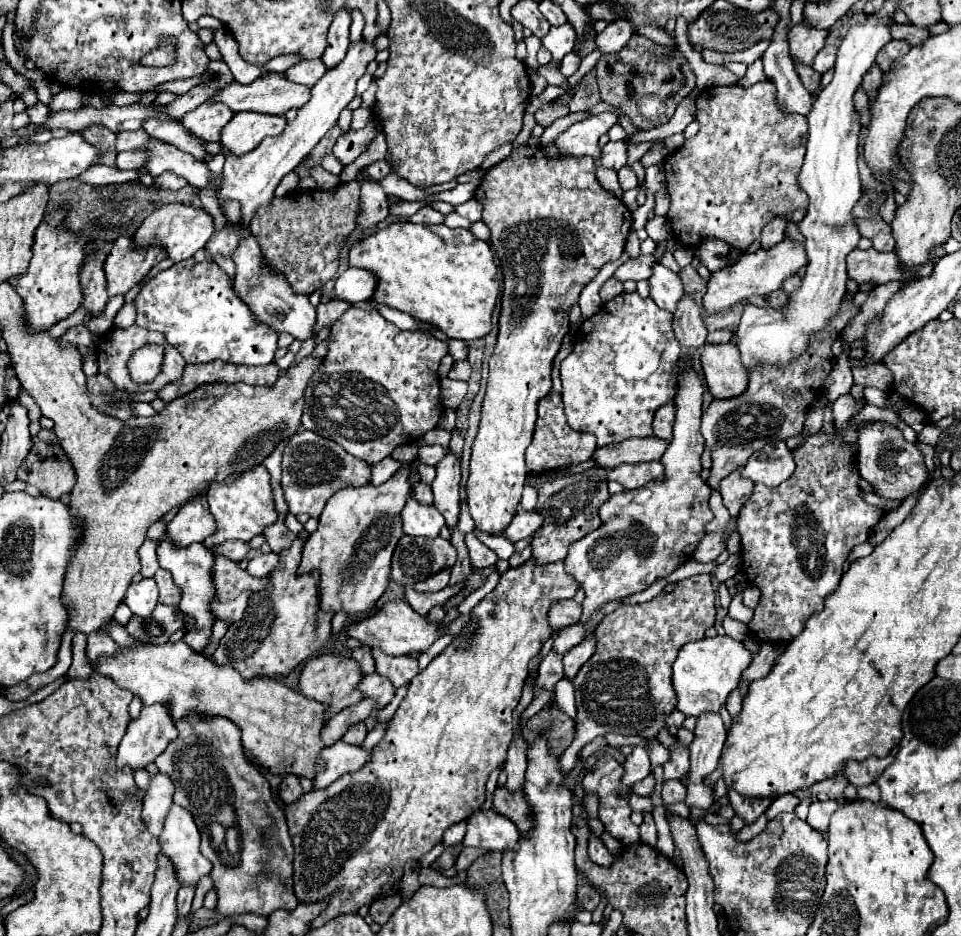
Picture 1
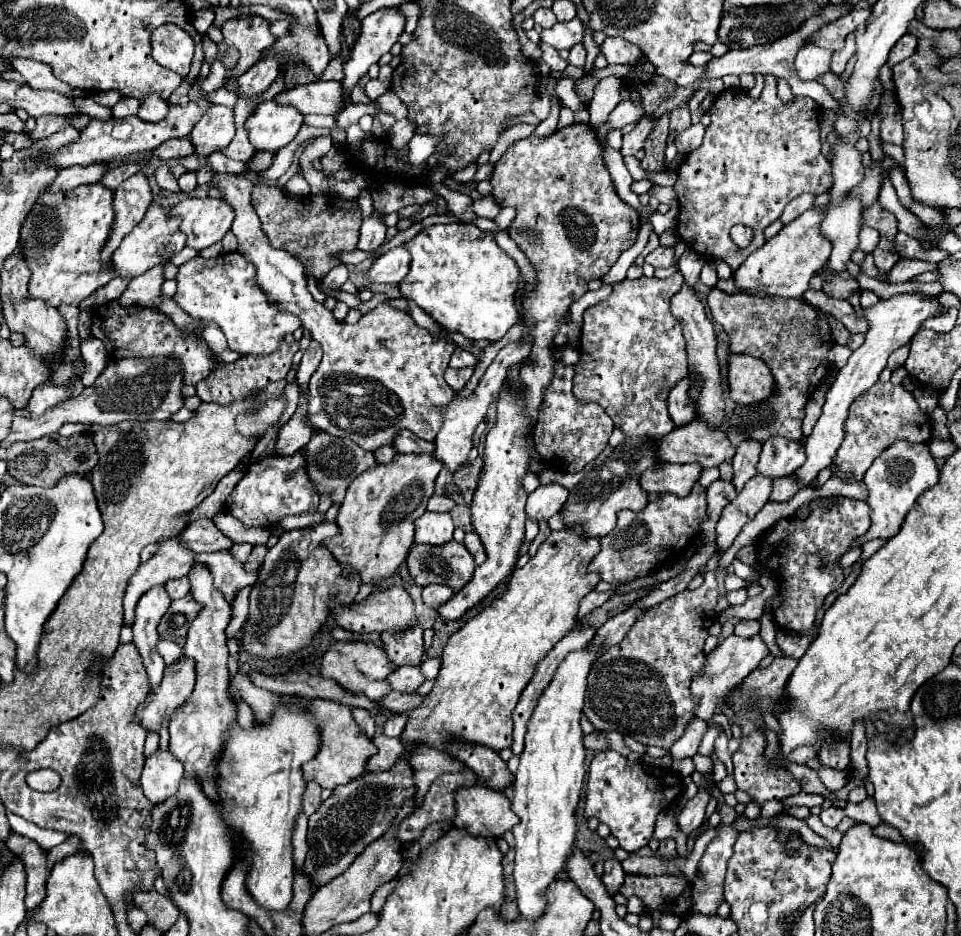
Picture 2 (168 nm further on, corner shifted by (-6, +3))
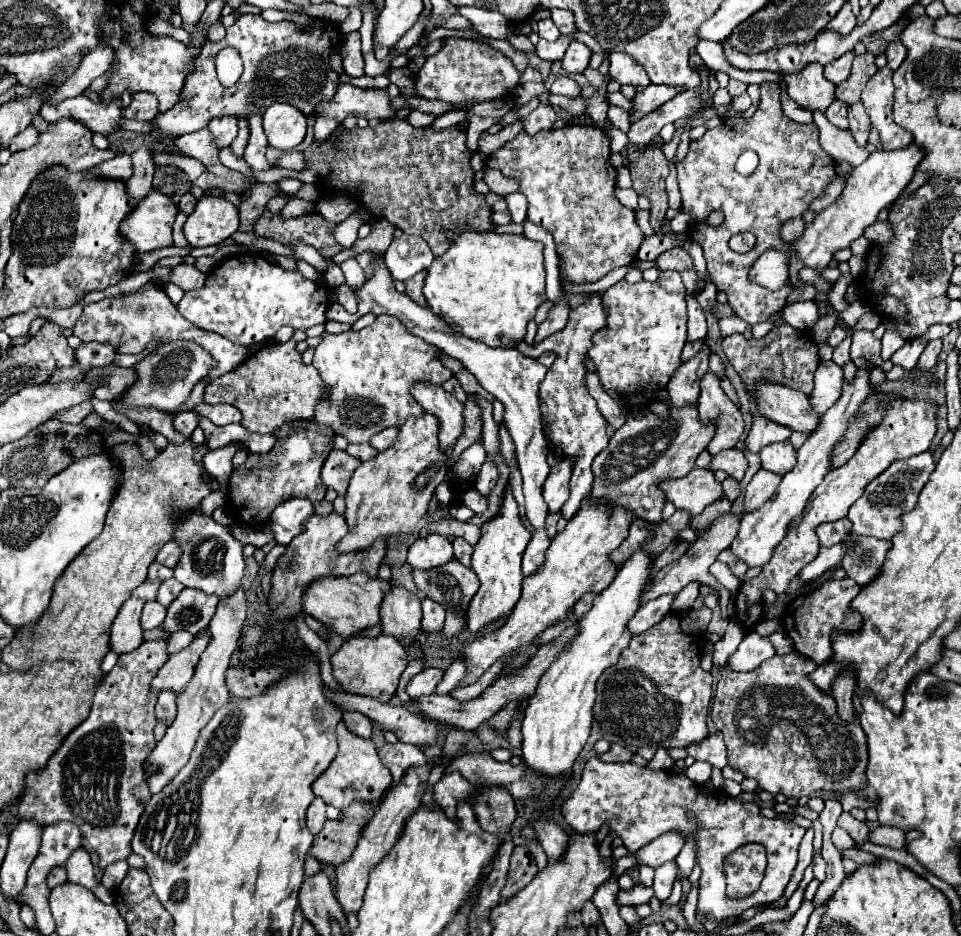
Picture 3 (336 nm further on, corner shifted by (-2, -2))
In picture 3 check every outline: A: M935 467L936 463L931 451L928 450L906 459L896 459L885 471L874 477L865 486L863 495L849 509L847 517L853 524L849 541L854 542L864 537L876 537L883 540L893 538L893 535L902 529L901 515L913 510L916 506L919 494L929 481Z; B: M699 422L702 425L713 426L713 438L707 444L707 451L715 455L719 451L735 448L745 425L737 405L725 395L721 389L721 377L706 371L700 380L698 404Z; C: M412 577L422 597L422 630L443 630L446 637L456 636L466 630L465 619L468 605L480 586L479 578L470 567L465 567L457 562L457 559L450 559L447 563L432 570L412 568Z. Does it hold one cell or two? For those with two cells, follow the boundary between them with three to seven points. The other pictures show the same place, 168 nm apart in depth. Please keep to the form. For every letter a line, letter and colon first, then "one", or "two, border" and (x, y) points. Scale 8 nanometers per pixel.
A: one
B: one
C: two, border (422, 597), (428, 596), (443, 607), (445, 617), (442, 629)

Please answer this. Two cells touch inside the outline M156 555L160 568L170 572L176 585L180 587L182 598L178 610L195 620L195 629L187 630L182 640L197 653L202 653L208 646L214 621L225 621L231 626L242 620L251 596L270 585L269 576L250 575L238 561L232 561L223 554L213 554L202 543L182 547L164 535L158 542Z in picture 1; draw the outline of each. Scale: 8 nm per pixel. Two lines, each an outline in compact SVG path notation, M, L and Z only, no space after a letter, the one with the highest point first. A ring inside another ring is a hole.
M164 535L158 542L156 555L160 568L170 572L176 585L180 587L182 598L180 598L178 610L183 615L192 616L195 620L195 629L187 630L182 640L190 645L195 652L202 653L204 648L208 646L211 628L214 625L214 618L210 611L210 601L215 598L215 587L212 585L211 577L214 554L202 543L191 543L182 547L176 545L170 537Z
M214 554L211 577L212 585L215 587L215 598L210 601L211 614L214 621L225 621L228 626L242 620L247 604L250 604L251 596L270 585L269 576L250 575L247 569L239 565L238 561L232 561L223 554Z

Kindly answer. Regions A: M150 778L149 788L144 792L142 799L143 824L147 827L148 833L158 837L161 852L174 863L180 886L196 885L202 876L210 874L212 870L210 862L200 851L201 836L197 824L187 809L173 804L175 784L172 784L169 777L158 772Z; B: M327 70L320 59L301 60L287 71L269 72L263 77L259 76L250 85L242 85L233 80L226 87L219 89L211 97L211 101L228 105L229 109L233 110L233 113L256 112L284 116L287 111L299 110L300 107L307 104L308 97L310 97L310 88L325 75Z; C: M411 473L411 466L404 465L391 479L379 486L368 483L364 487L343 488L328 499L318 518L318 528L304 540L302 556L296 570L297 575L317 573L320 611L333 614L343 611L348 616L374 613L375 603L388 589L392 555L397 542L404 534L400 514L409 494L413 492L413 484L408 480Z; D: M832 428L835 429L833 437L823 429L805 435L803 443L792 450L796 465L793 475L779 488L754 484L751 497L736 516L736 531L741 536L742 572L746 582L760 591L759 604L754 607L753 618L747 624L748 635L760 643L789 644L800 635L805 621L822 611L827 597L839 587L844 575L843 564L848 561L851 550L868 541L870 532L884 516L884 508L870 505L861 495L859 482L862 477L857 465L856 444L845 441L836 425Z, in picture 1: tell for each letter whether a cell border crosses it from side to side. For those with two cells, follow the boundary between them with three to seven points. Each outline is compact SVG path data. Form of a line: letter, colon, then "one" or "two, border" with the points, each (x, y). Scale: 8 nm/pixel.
A: two, border (173, 805), (168, 810), (162, 831), (158, 836)
B: two, border (284, 72), (294, 82), (304, 84), (309, 88)
C: one
D: one

